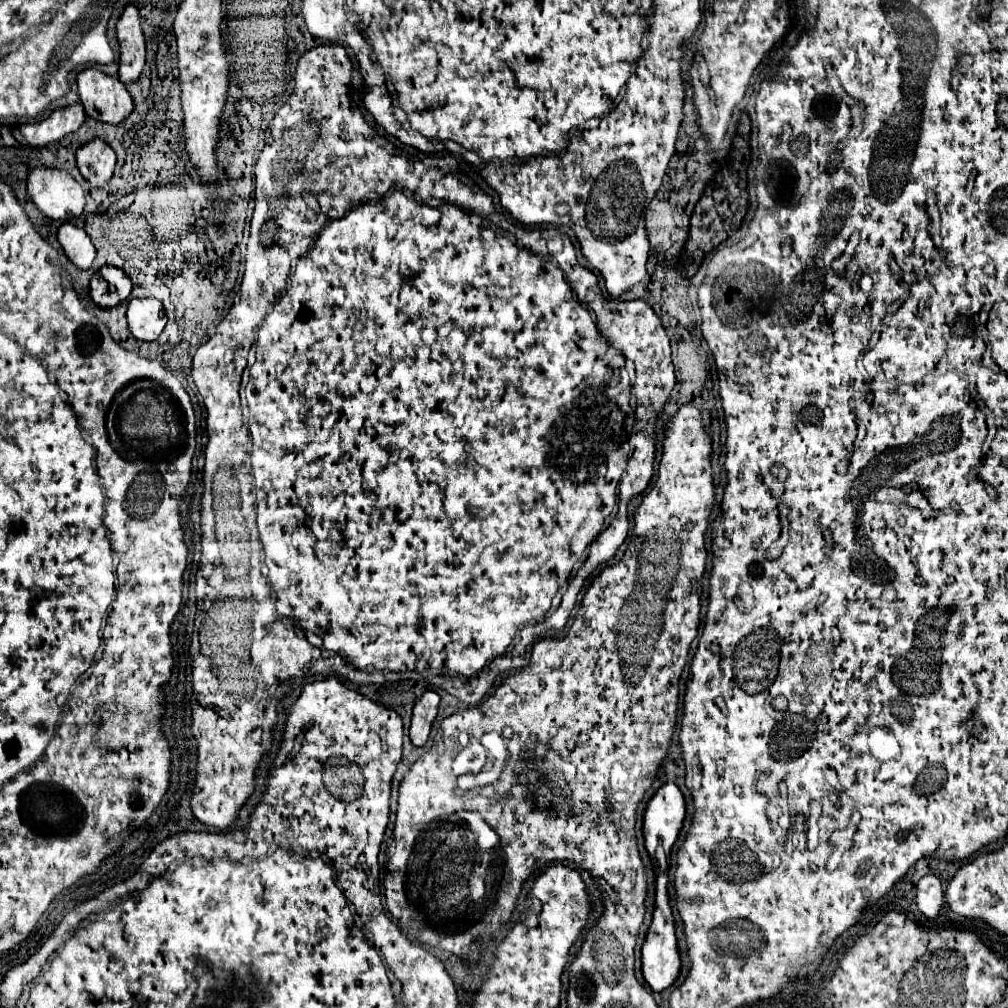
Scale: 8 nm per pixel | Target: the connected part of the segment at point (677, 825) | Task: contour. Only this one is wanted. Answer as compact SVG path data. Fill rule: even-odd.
M674 783L662 785L650 799L644 813L644 839L650 855L656 853L658 843L669 855L680 835L686 817L686 801Z

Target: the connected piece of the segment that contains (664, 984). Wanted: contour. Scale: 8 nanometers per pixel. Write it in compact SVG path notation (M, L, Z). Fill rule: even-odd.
M658 877L656 881L656 909L654 909L654 919L648 929L646 941L642 945L642 973L646 983L652 987L652 991L664 991L674 985L682 969L682 959L678 953L678 939L676 939L676 927L674 927L674 915L668 899L668 887L666 887L666 877Z

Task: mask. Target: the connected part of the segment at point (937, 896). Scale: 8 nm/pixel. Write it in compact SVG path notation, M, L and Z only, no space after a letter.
M926 875L918 881L918 895L916 905L926 919L936 919L942 909L942 885L940 879L934 875Z

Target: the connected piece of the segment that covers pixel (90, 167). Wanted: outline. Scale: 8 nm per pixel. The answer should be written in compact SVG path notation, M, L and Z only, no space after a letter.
M102 139L88 141L76 151L80 175L90 183L90 187L104 187L114 175L116 153Z

